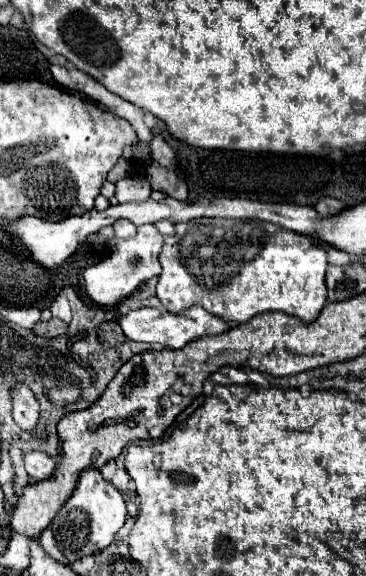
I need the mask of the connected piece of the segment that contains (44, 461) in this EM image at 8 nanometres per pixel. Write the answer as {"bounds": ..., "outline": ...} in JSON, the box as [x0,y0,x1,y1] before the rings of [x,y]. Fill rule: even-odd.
{"bounds":[24,452,56,482],"outline":[[[28,452],[28,454],[24,454],[24,464],[26,464],[26,472],[28,472],[30,480],[34,480],[34,482],[52,476],[54,466],[56,466],[54,460],[46,452]]]}

